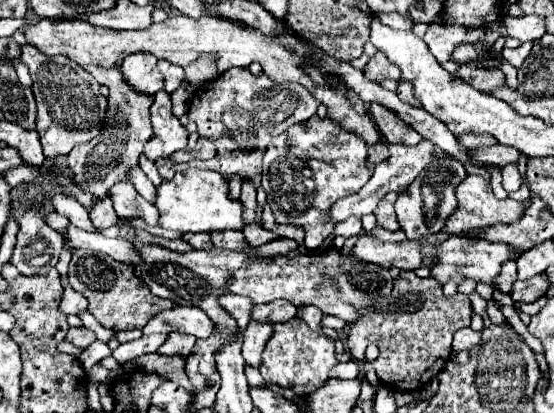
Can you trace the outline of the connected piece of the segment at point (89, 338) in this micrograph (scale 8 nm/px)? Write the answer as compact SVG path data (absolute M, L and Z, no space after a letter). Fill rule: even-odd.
M70 328L68 334L66 334L66 340L72 342L74 346L86 350L96 340L96 336L94 336L94 332L90 332L86 328Z

